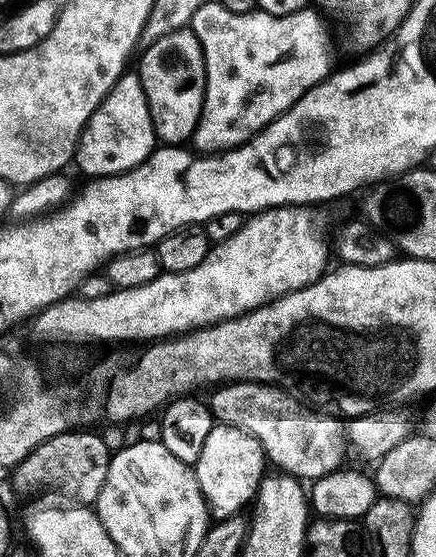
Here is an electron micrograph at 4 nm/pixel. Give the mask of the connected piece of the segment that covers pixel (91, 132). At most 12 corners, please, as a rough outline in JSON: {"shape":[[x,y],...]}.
{"shape":[[126,71],[87,119],[72,161],[87,178],[136,167],[156,138]]}

